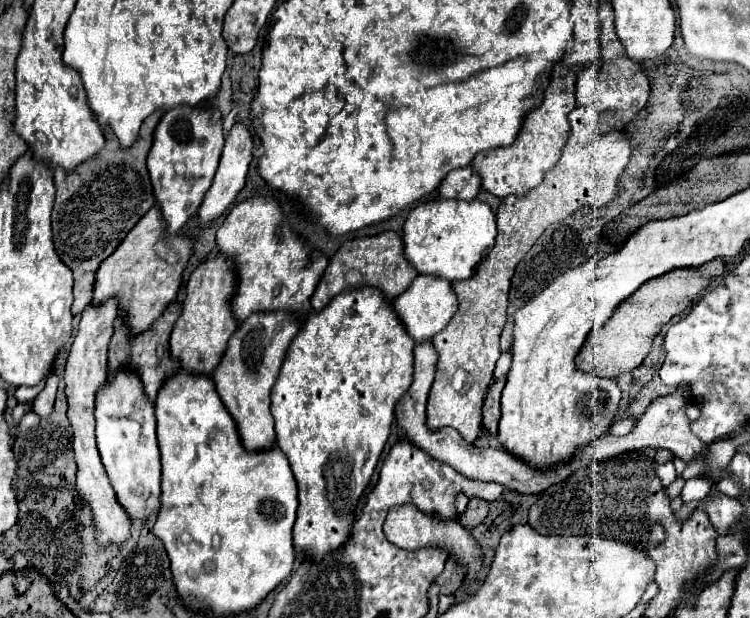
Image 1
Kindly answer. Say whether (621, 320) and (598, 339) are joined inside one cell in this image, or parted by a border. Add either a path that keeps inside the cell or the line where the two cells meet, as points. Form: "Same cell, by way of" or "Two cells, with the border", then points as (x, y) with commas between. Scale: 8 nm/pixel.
Same cell, by way of (612, 332)

